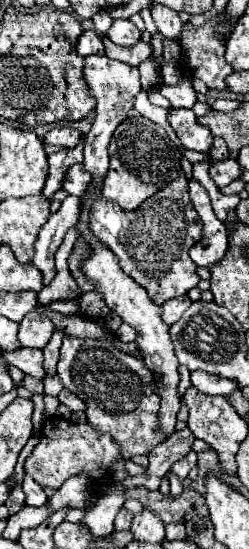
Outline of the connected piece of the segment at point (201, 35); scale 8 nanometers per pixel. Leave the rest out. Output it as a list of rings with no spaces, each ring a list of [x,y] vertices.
[[[213,16],[205,26],[193,28],[191,24],[185,24],[179,44],[187,48],[187,64],[185,68],[201,78],[209,88],[225,88],[225,78],[233,72],[229,70],[229,64],[225,62],[225,42],[221,38],[209,38],[209,30],[213,30],[213,22],[217,16]]]

